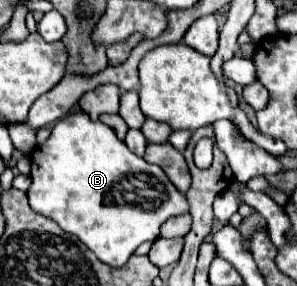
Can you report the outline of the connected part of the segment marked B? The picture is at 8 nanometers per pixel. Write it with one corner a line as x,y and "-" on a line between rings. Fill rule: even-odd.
73,112
55,122
51,136
31,152
31,180
27,192
31,208
55,220
65,232
75,234
101,262
113,268
123,266
139,244
157,240
165,220
189,212
187,198
171,184
159,166
135,156
109,126
101,120
91,120
85,112
-
139,172
157,176
169,190
169,200
157,210
147,212
121,198
127,176

